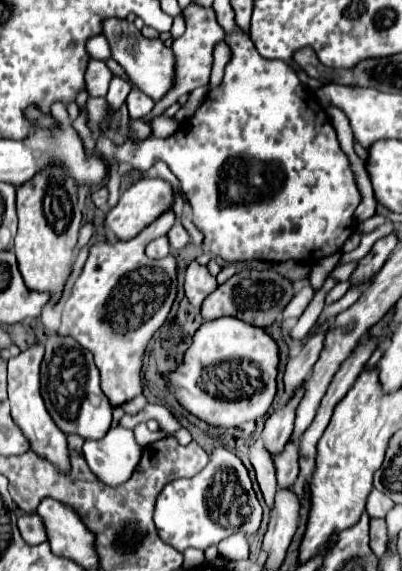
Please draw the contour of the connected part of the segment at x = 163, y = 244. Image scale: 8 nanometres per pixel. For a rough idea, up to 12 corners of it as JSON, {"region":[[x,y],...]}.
{"region":[[159,237],[147,245],[149,259],[163,259],[169,253],[169,239]]}

